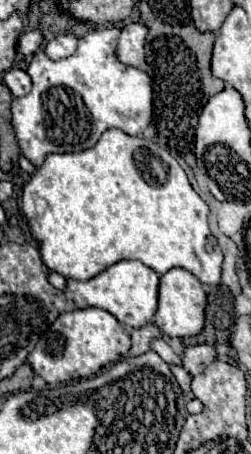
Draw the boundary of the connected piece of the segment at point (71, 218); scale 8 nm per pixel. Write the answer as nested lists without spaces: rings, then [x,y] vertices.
[[[117,128],[107,130],[89,150],[49,154],[23,188],[23,214],[31,236],[41,242],[45,266],[65,278],[89,280],[115,262],[139,260],[157,274],[165,274],[171,268],[185,268],[201,284],[217,286],[221,282],[223,252],[209,230],[209,206],[205,200],[193,190],[187,174],[167,150]]]

